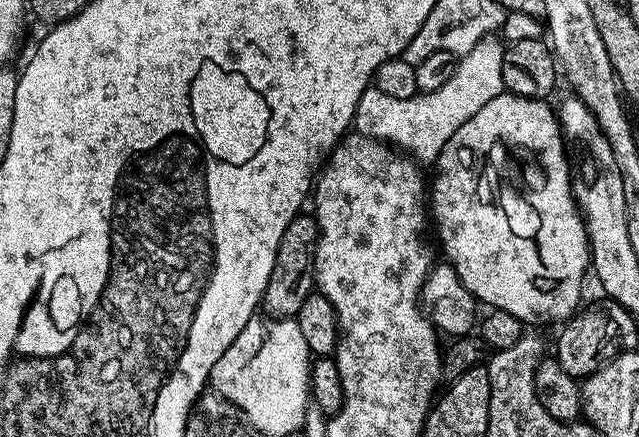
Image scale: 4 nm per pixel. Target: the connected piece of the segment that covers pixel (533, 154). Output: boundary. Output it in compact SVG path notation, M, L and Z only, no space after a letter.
M507 91L498 94L474 119L466 119L454 135L442 147L442 151L434 162L436 178L430 181L430 217L436 221L436 233L440 236L440 245L444 248L447 264L452 265L458 271L458 279L476 296L481 306L488 305L492 309L510 311L527 323L529 326L536 325L539 321L557 321L563 323L581 308L582 300L580 289L583 279L590 272L590 254L588 251L588 232L584 226L584 218L580 215L580 209L576 205L576 199L572 195L572 177L570 176L570 153L566 148L564 134L560 128L560 118L557 110L548 106L547 100L538 97L519 97Z

